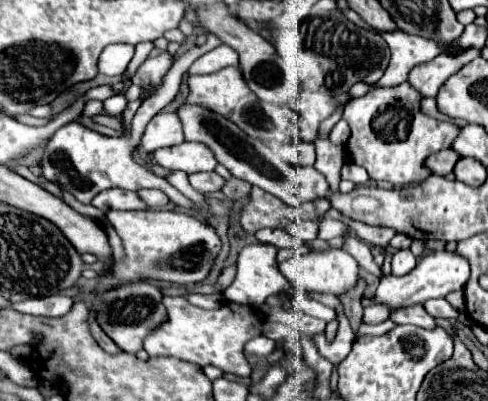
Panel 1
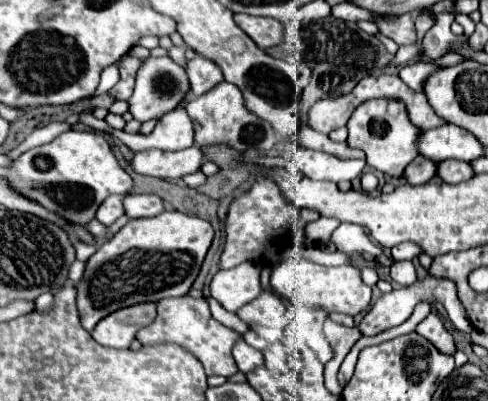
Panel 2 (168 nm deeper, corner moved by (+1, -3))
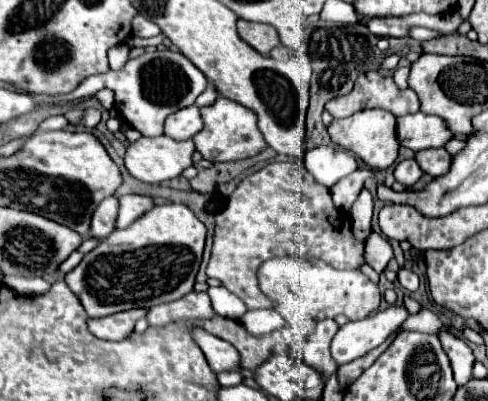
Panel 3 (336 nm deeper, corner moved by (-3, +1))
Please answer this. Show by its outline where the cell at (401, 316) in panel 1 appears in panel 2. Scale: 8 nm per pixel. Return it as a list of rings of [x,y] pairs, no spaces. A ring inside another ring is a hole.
[[[430,313],[418,327],[416,327],[416,333],[426,337],[440,353],[444,355],[454,355],[456,353],[456,345],[454,345],[454,339],[452,335],[446,331],[446,327],[442,325],[442,321],[438,319],[438,315]]]

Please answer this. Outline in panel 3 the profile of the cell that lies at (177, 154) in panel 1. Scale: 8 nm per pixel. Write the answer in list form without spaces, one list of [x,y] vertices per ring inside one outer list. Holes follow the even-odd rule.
[[[166,135],[140,137],[126,149],[126,169],[144,183],[162,183],[180,177],[192,165],[194,141],[174,141]]]

